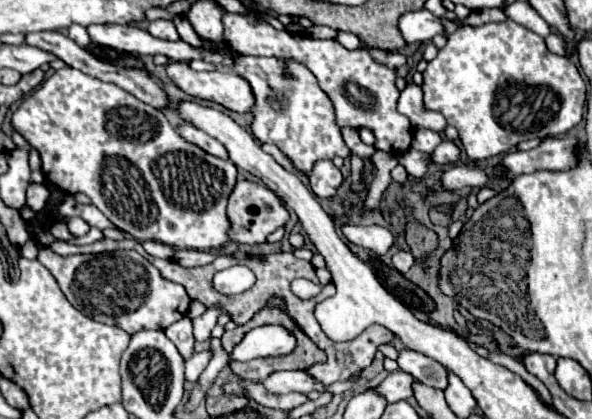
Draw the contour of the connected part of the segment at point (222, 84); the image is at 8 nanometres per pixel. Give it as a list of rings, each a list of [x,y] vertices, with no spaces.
[[[170,62],[166,66],[170,80],[182,88],[188,96],[204,98],[222,104],[234,112],[250,112],[254,106],[254,96],[250,84],[228,70],[194,72],[186,62]]]

